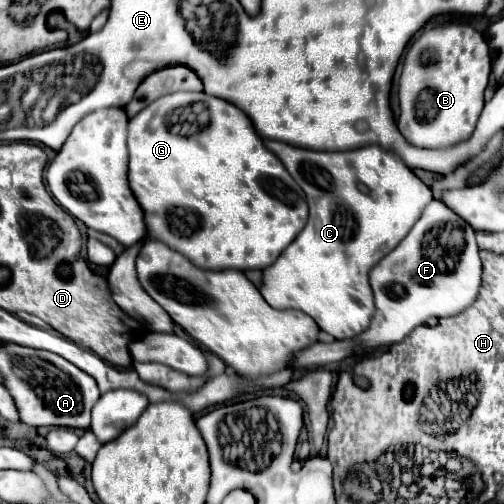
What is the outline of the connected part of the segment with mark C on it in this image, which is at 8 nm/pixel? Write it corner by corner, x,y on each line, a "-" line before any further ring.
264,140
264,144
284,162
286,170
304,190
310,218
284,254
264,270
260,292
276,310
292,308
306,312
314,318
320,330
332,334
336,340
358,336
368,328
374,314
374,294
368,284
368,272
410,232
422,210
434,200
432,190
408,166
404,166
396,154
382,150
380,146
364,146
350,152
316,152
276,140

